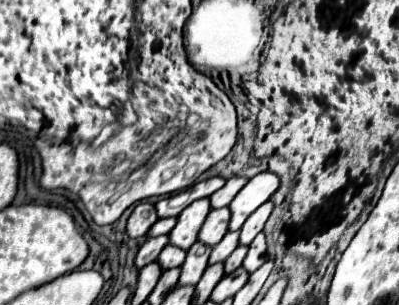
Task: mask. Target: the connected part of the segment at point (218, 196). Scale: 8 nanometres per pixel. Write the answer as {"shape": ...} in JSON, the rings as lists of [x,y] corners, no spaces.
{"shape":[[[231,177],[231,179],[227,179],[227,183],[225,183],[217,193],[213,193],[213,195],[209,197],[211,207],[213,207],[213,209],[217,209],[217,207],[227,207],[227,205],[231,203],[231,199],[239,193],[239,189],[241,189],[245,183],[247,183],[245,177]]]}

